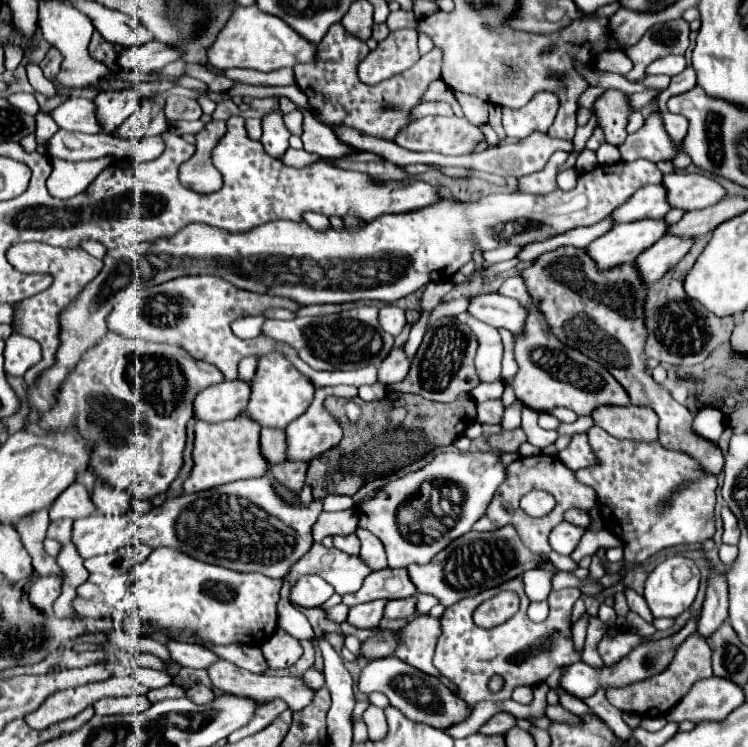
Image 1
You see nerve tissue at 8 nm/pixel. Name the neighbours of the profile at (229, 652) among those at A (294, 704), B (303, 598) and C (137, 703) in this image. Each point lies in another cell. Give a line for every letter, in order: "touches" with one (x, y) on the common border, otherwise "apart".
A: touches (243, 668)
B: apart
C: apart

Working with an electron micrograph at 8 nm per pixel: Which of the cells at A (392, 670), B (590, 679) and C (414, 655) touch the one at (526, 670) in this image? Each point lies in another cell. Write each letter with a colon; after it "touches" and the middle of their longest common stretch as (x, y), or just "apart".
A: touches (462, 700)
B: touches (572, 663)
C: touches (435, 648)

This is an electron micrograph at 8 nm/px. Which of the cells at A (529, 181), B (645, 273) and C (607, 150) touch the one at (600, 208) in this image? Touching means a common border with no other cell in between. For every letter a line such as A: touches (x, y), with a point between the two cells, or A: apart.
A: touches (537, 194)
B: apart
C: touches (609, 164)

